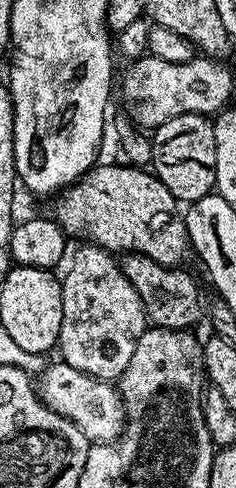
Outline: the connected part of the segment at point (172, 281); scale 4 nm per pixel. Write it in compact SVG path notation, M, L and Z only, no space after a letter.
M129 252L122 257L121 267L125 278L137 290L143 303L146 319L156 328L178 328L191 330L199 319L205 316L205 300L199 297L199 288L195 280L185 270L159 265L153 258L145 257L141 253Z

